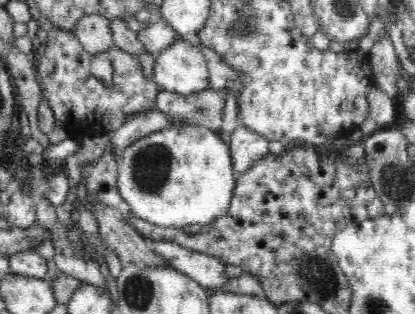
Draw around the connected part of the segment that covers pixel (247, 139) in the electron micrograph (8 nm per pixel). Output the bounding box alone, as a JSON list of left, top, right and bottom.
[226,126,269,181]

